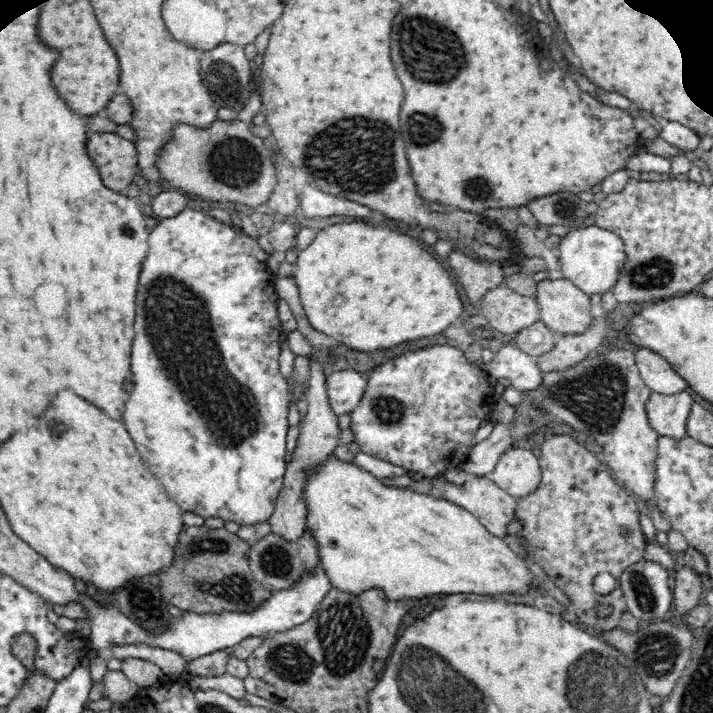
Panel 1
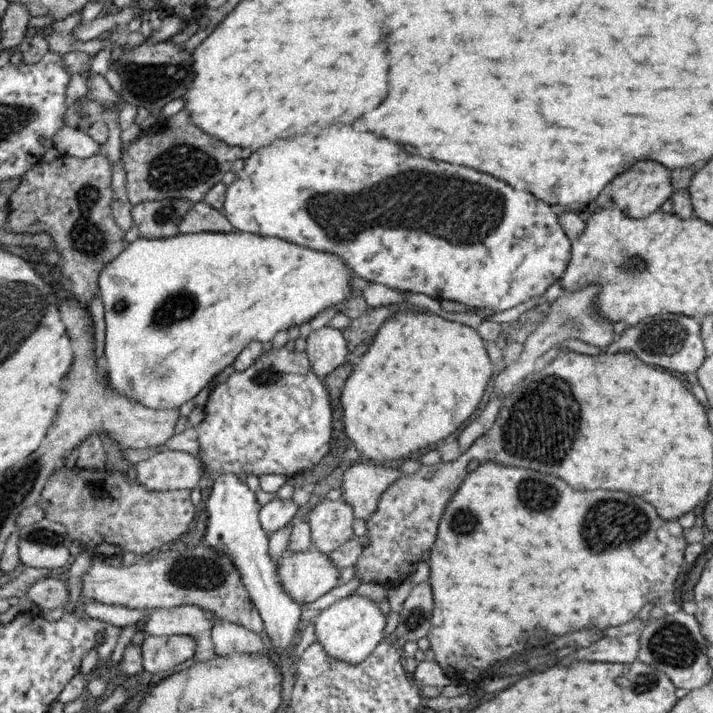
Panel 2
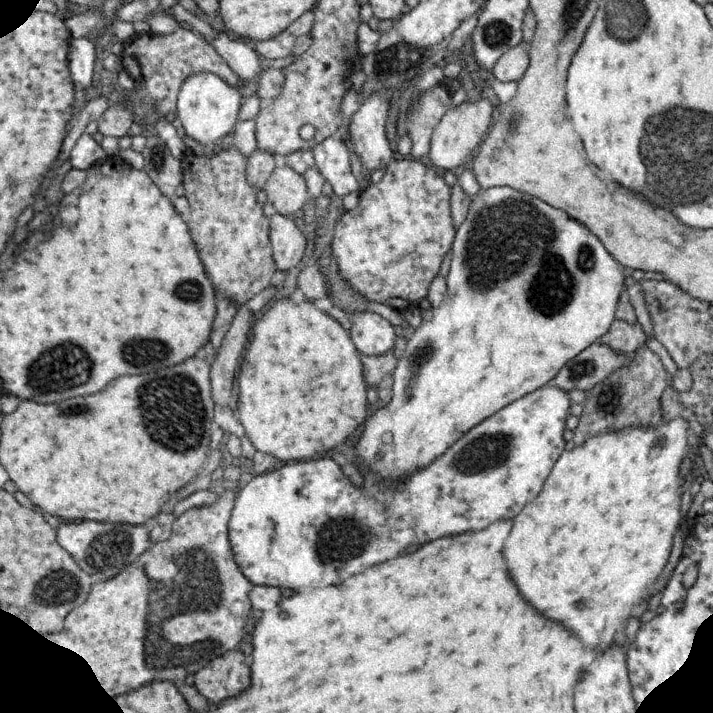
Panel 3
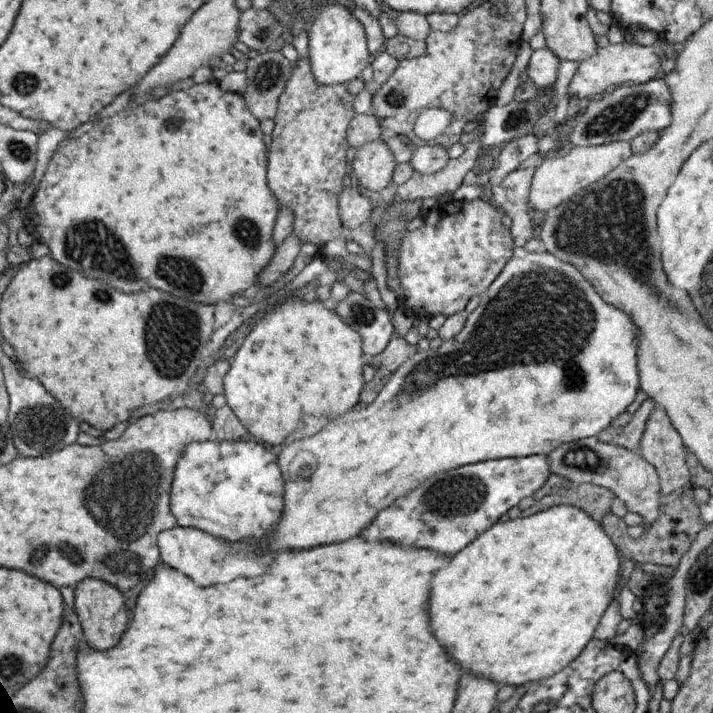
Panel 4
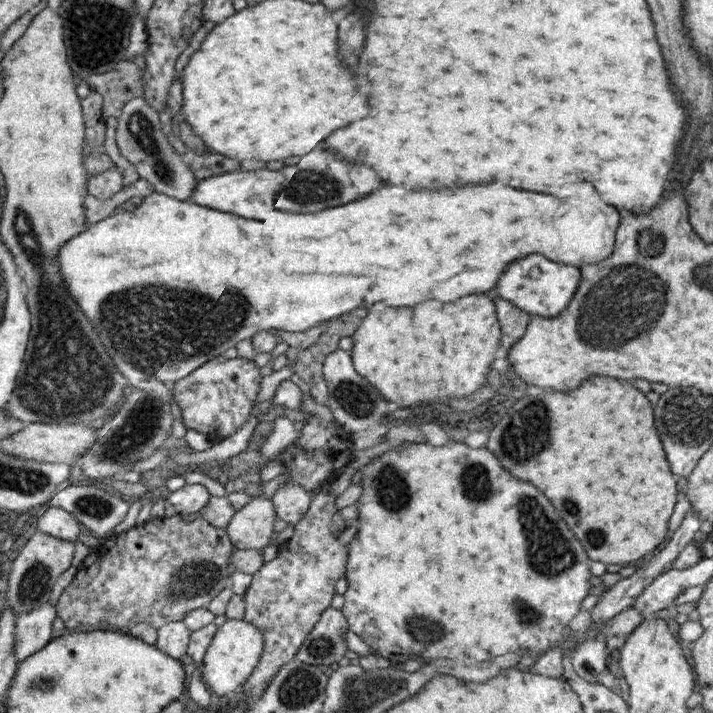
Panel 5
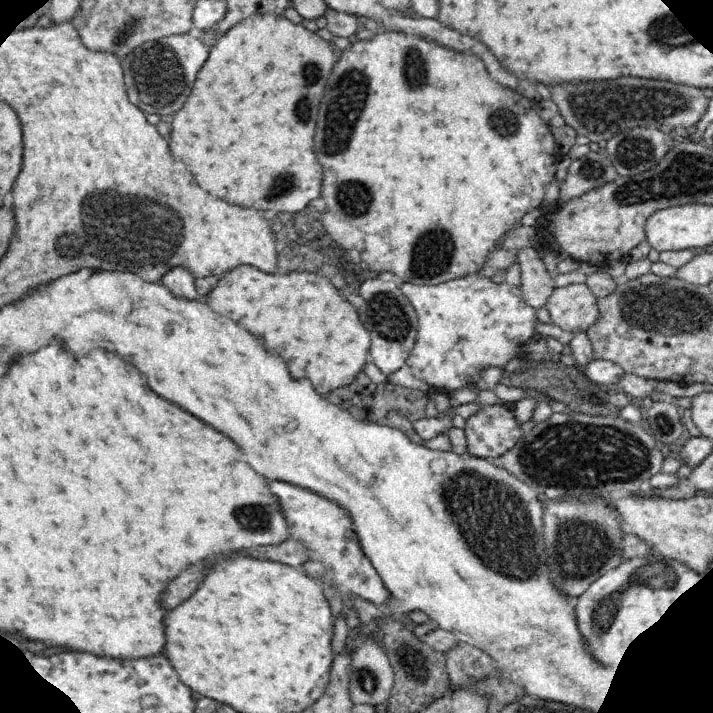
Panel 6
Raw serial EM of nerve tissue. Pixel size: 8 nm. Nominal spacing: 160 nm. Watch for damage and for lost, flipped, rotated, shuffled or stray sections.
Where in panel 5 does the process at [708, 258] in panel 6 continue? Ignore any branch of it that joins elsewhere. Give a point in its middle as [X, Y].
[172, 639]

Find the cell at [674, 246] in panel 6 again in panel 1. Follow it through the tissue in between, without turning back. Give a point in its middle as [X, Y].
[592, 258]

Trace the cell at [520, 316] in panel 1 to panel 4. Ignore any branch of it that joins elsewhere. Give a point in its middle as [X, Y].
[374, 163]

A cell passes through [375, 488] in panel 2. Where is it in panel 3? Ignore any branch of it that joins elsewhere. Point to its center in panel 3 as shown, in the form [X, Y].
[287, 243]

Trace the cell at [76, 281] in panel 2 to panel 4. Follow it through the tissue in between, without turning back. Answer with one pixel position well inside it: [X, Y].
[660, 445]

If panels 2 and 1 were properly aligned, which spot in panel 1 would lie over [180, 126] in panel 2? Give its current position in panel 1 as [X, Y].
[206, 604]

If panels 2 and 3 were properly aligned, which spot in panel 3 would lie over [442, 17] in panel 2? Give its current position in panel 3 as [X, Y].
[481, 683]

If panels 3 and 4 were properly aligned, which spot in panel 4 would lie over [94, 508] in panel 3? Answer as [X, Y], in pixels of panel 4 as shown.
[54, 384]

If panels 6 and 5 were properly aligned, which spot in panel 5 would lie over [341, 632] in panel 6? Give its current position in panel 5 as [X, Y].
[177, 149]

